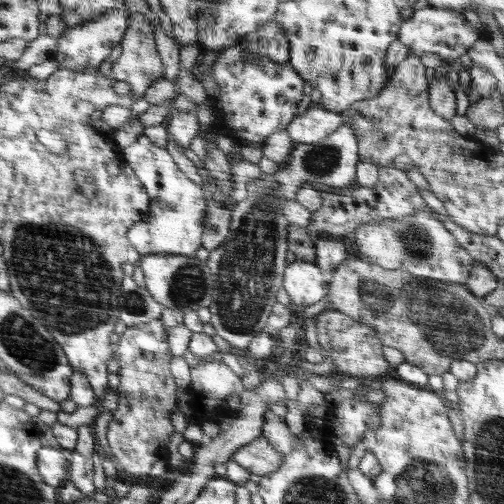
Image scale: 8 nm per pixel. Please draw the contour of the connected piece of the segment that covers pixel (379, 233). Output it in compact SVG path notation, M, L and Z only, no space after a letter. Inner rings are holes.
M425 211L412 217L391 219L380 223L361 224L354 232L357 245L356 258L372 261L382 268L404 269L414 277L431 278L447 283L468 280L474 259L460 246L457 239L436 218Z

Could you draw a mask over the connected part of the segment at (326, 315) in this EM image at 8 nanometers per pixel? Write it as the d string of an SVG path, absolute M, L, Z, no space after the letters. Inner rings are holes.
M325 310L316 319L318 344L332 358L338 373L364 378L383 378L389 362L383 355L383 343L376 336L374 329L354 321L350 316L336 310Z

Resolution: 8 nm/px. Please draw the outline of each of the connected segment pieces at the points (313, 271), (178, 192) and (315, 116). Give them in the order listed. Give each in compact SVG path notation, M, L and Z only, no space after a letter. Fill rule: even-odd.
M296 259L285 266L282 289L296 306L308 307L320 301L328 294L326 285L327 277L315 263Z
M142 135L125 148L125 157L134 170L134 178L143 185L149 196L147 220L134 224L130 242L142 250L141 257L149 255L181 255L192 257L202 247L207 201L203 188L191 182L176 165L165 146L159 147Z
M312 104L305 112L296 115L286 131L295 145L312 144L321 141L344 124L341 113L326 110L320 104Z

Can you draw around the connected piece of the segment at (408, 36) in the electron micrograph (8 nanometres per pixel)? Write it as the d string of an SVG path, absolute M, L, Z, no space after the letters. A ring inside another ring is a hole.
M428 6L414 11L410 19L402 22L396 39L410 47L412 55L420 57L426 52L432 52L438 54L440 58L447 59L448 62L453 62L462 54L466 54L476 40L484 38L489 40L489 34L485 35L481 31L473 28L466 17L454 9Z

